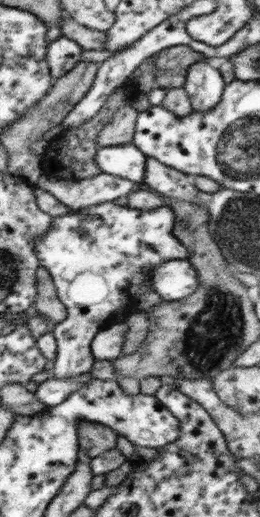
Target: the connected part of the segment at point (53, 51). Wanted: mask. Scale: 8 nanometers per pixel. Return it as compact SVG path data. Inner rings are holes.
M60 36L49 43L47 51L47 62L53 79L66 76L81 60L83 52L76 42L67 37Z

